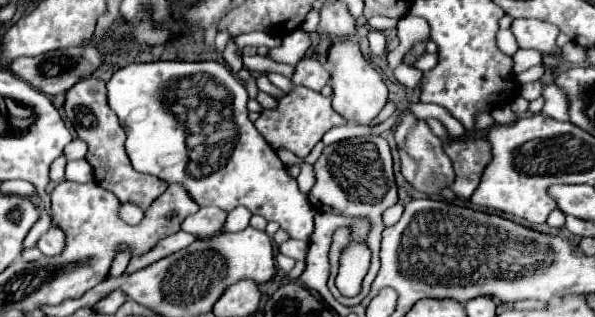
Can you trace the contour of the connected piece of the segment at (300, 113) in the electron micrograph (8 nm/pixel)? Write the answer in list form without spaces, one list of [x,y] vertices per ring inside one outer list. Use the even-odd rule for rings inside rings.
[[[299,86],[279,99],[275,109],[263,109],[261,117],[255,121],[255,127],[273,149],[285,147],[285,149],[293,151],[295,155],[299,155],[303,159],[303,157],[309,155],[313,145],[319,143],[321,137],[331,127],[337,127],[337,125],[343,125],[343,123],[345,123],[345,119],[341,119],[341,115],[333,109],[330,97],[325,97],[320,92]]]

